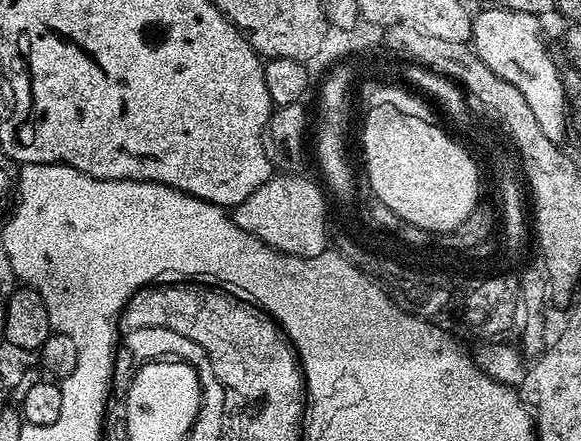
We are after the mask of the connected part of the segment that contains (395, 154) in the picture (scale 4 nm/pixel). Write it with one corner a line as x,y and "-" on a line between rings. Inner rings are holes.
381,107
381,111
373,111
373,115
369,115
367,120
367,173
373,174
375,195
380,197
383,203
391,208
393,213
405,215
406,219
412,223
422,223
425,229
452,229
453,223
458,223
461,219
461,215
468,213
469,207
472,206
474,198
474,178
472,176
472,166
465,155
462,155
461,151
458,151
457,147
453,145
453,140
446,135
441,135
443,130
444,128
437,131
434,130
433,127
425,127
425,123
421,123
421,119
405,119
405,115
397,115
397,111
389,111
389,107

